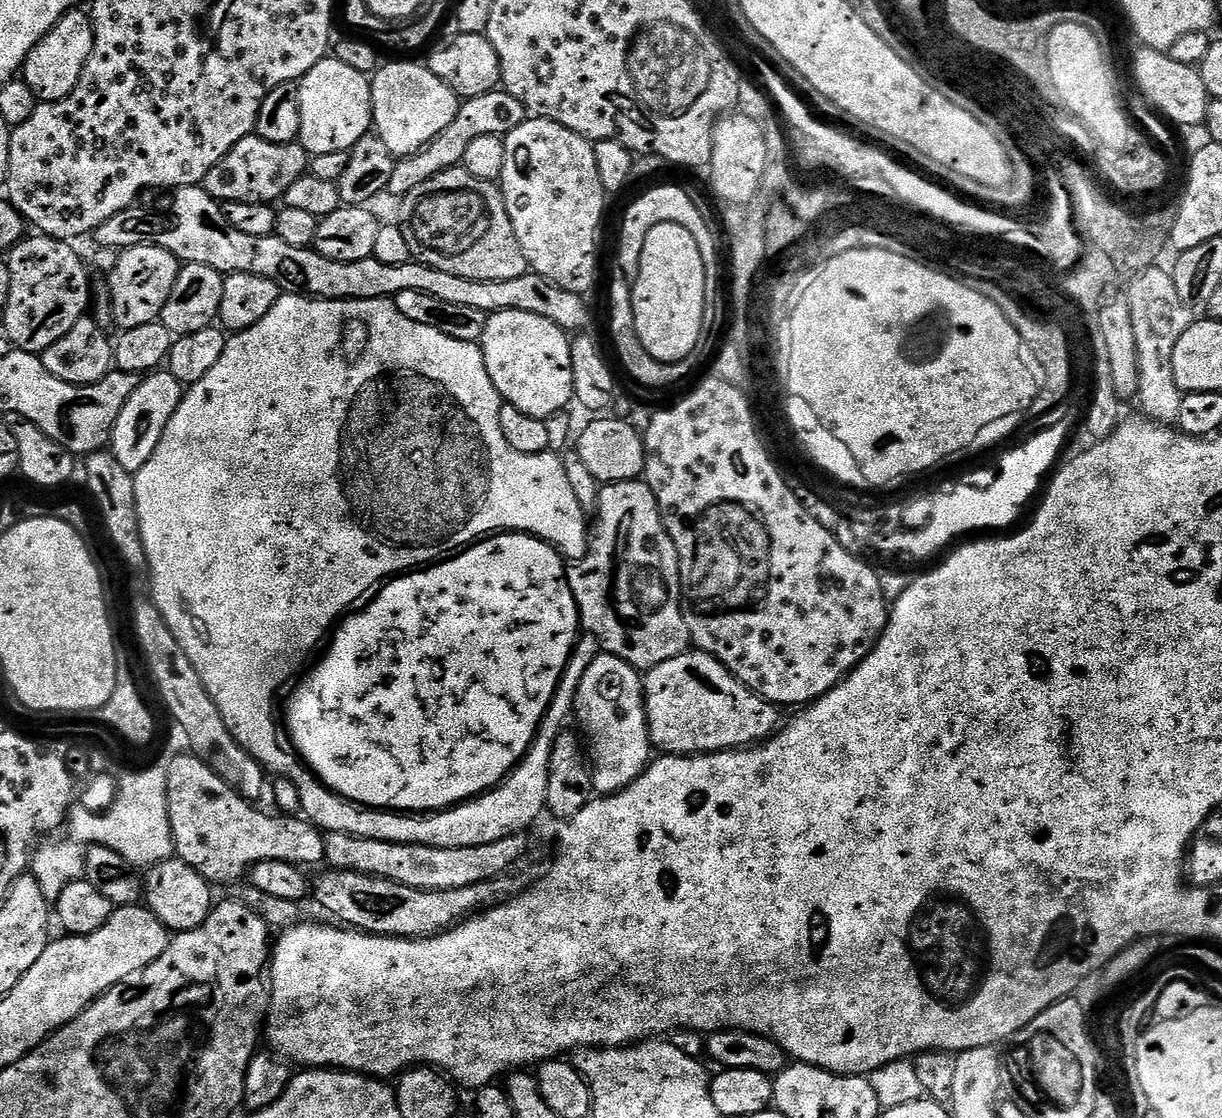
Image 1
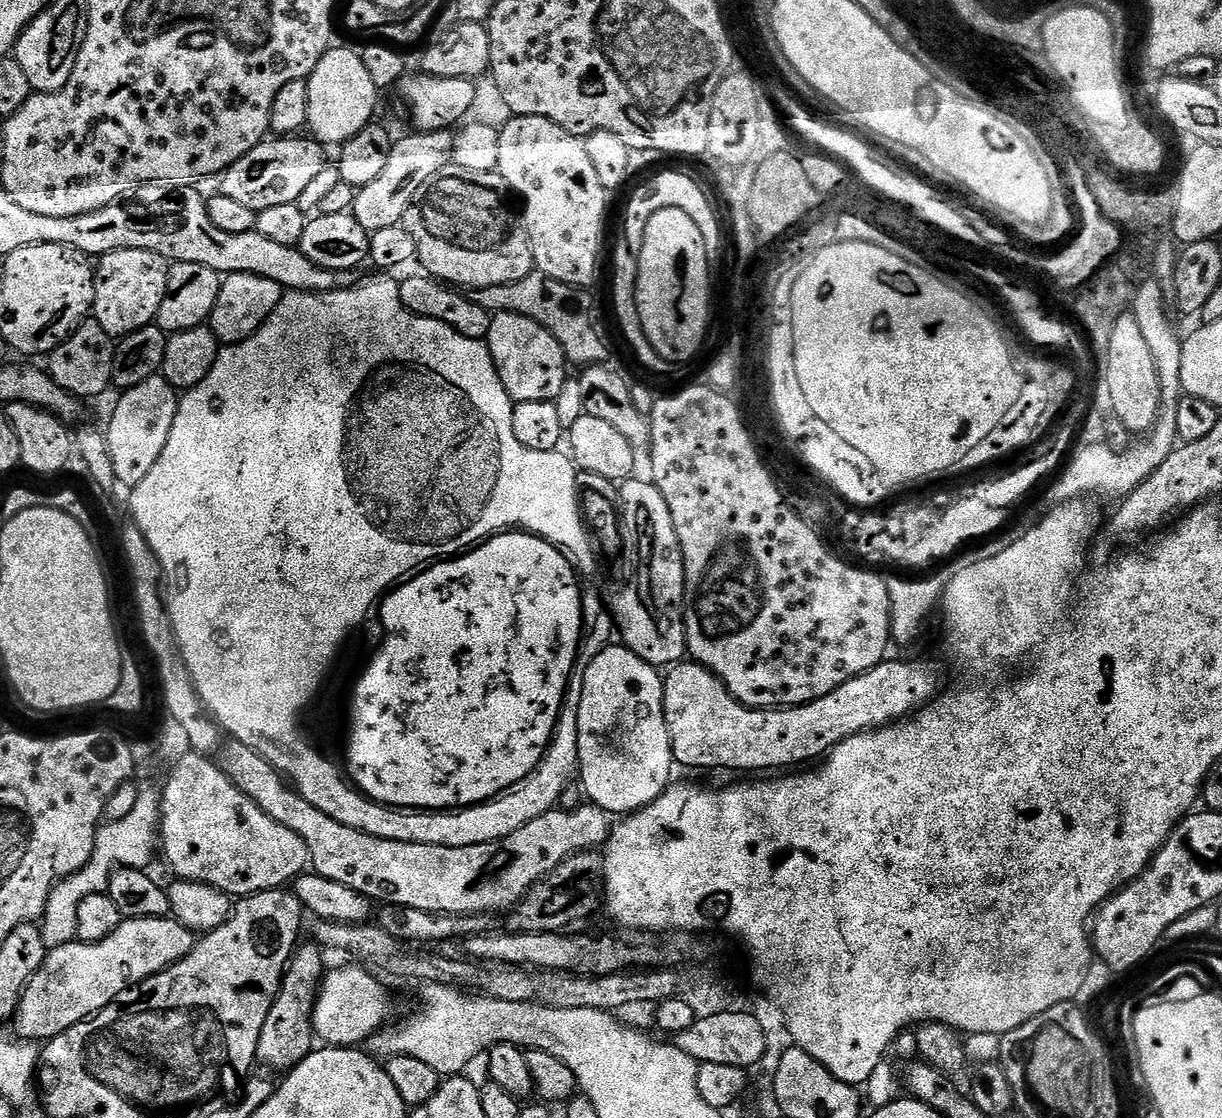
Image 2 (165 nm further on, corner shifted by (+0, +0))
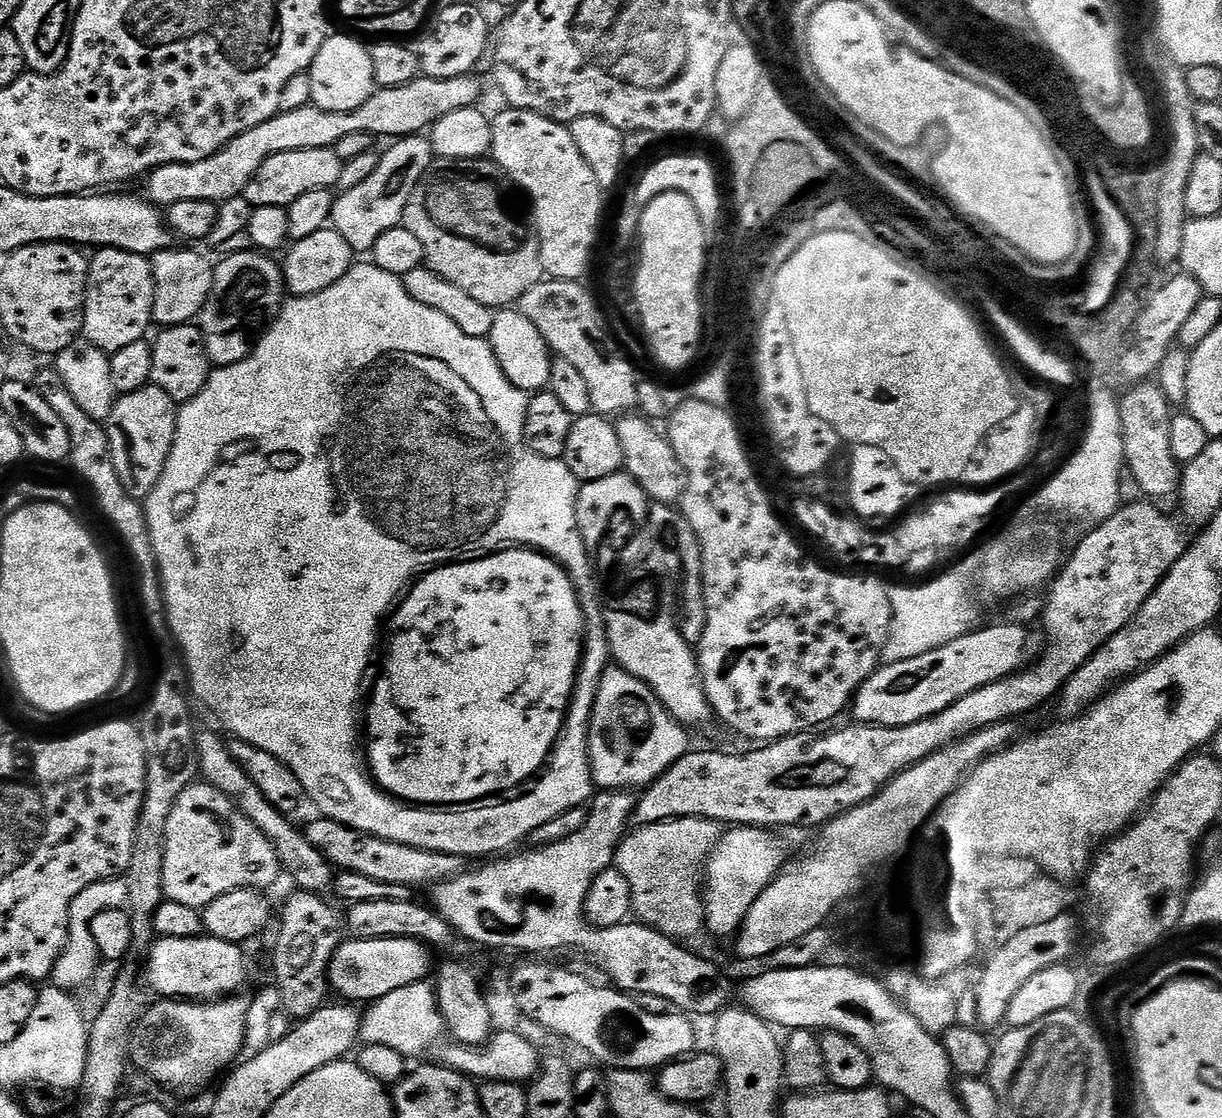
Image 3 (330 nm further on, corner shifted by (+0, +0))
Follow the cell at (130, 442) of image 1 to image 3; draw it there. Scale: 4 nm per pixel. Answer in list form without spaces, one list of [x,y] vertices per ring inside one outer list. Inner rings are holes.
[[[149,386],[119,397],[106,422],[114,470],[118,470],[122,486],[126,486],[126,494],[138,501],[147,500],[158,478],[162,478],[162,470],[174,446],[177,411],[176,401],[166,394],[166,390]]]

